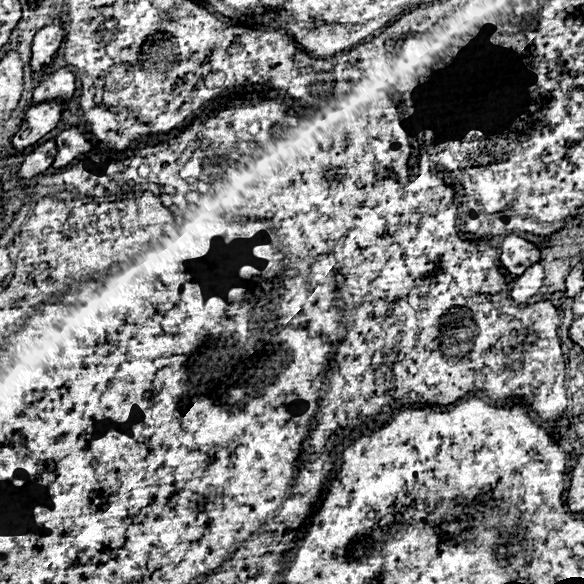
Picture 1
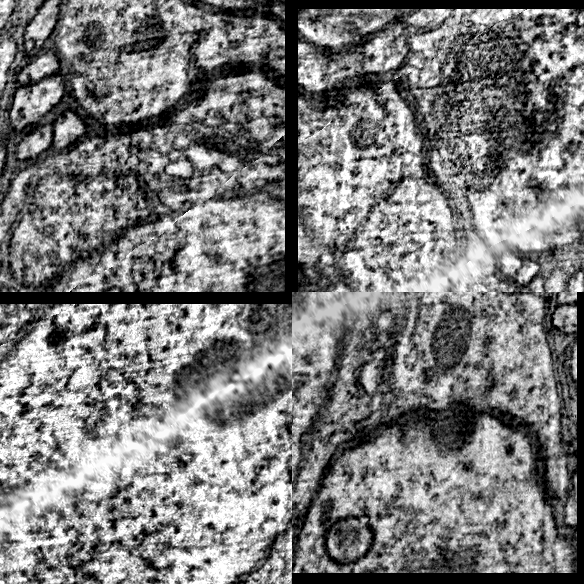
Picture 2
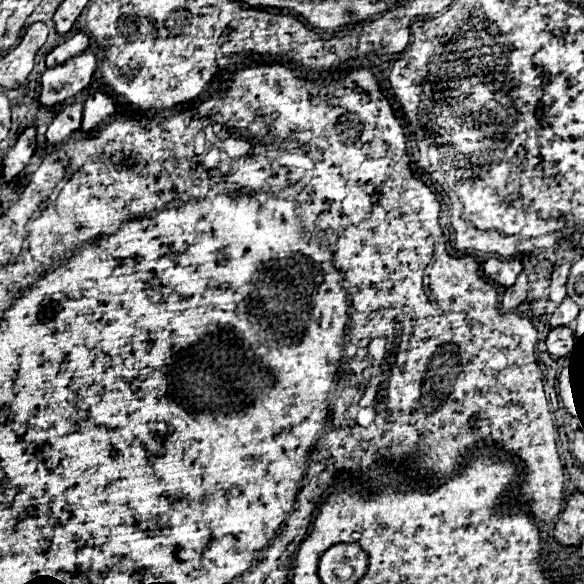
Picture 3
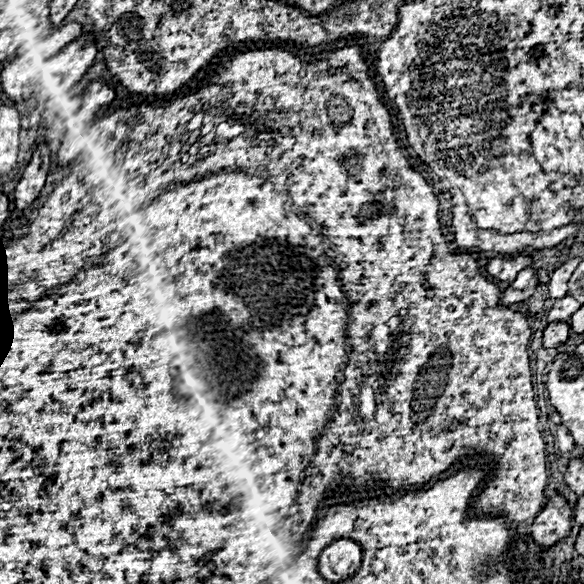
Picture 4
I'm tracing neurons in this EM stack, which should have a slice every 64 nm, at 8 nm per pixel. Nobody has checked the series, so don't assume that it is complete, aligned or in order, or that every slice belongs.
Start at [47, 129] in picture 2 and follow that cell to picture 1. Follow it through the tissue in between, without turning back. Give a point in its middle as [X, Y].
[43, 158]

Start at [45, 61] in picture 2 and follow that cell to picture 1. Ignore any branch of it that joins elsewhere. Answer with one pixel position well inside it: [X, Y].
[61, 86]

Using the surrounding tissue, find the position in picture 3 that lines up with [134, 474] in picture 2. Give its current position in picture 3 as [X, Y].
[124, 478]

